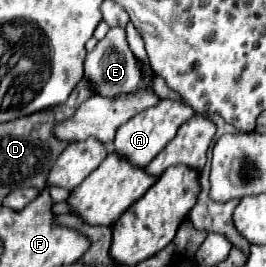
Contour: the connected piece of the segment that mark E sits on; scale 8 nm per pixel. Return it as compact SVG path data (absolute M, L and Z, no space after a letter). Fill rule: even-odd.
M110 28L110 34L96 44L96 48L86 56L84 62L84 76L94 82L94 88L102 96L116 96L116 94L128 94L140 86L140 72L134 60L132 50L126 42L124 28Z

